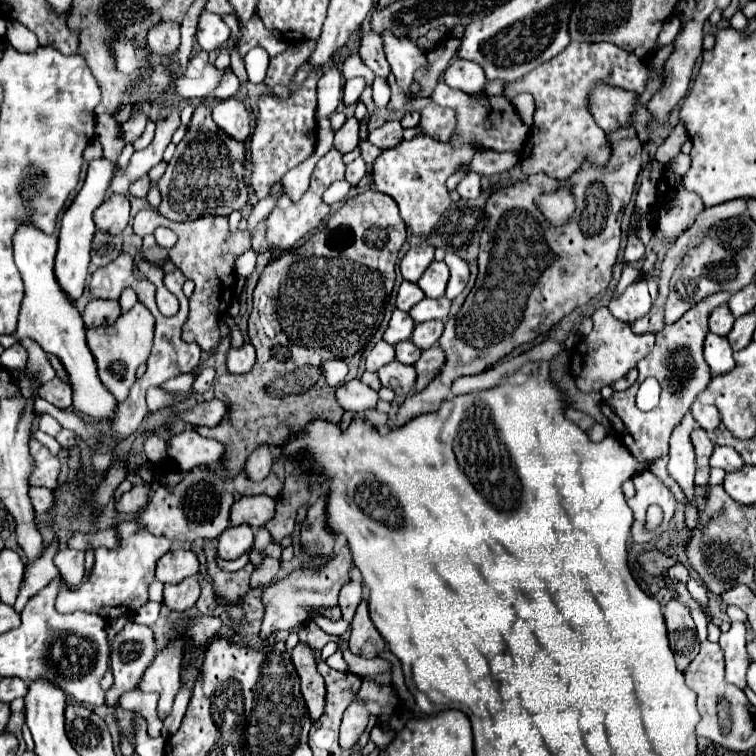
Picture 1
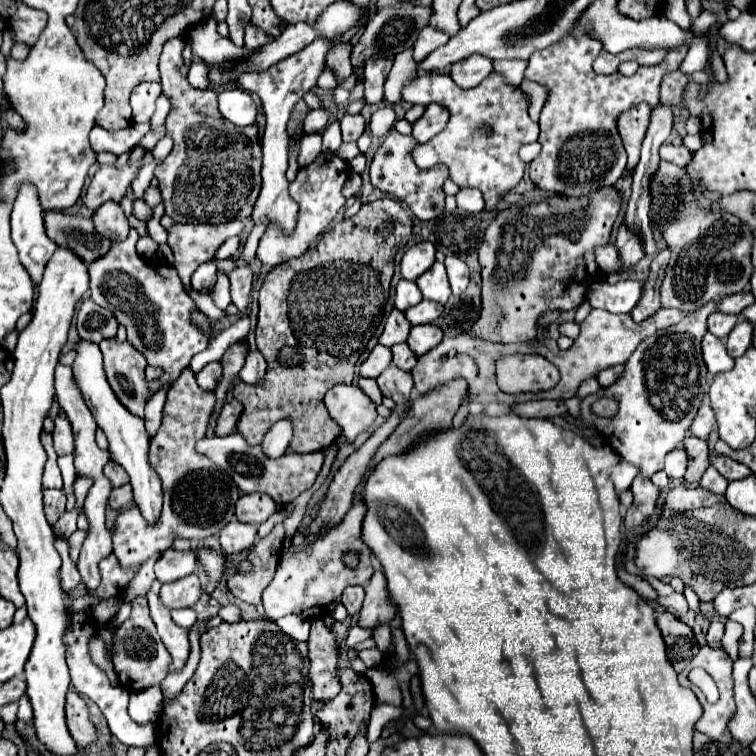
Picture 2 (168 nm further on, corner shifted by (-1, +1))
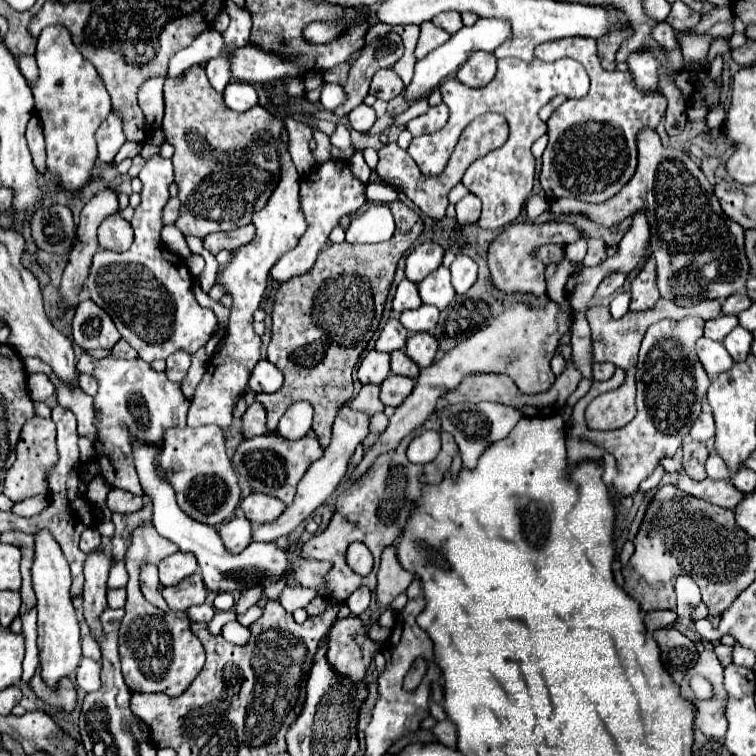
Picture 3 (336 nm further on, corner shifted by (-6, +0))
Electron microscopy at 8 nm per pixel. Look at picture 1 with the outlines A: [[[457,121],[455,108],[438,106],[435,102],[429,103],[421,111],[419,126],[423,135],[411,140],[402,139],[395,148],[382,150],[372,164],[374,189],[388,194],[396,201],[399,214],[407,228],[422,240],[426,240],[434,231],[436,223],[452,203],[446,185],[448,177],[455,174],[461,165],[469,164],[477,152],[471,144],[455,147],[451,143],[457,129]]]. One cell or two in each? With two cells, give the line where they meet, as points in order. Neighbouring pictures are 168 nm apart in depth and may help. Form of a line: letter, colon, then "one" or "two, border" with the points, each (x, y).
A: two, border (423, 135), (430, 135), (441, 141), (450, 141)

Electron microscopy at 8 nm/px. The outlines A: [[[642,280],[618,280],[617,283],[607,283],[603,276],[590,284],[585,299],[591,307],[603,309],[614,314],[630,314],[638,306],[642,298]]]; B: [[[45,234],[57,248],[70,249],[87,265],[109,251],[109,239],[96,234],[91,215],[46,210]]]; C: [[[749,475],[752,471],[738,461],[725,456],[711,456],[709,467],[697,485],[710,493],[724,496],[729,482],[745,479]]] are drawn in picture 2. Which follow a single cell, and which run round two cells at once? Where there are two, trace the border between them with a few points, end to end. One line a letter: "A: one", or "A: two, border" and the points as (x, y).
A: one
B: one
C: two, border (710, 464), (720, 473), (730, 481)

